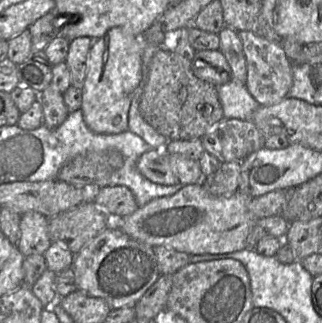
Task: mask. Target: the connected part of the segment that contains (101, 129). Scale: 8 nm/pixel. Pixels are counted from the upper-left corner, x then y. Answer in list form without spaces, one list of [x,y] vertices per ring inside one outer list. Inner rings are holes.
[[[121,27],[110,28],[102,36],[98,37],[97,39],[93,39],[91,48],[88,52],[87,59],[86,59],[86,76],[85,76],[83,87],[81,88],[82,89],[81,110],[83,113],[83,119],[85,124],[91,131],[99,134],[117,134],[128,130],[128,111],[130,108],[133,94],[135,93],[135,90],[141,81],[142,56],[143,56],[143,42],[141,41],[140,37],[134,36],[133,34],[131,34],[130,32],[126,31]]]

